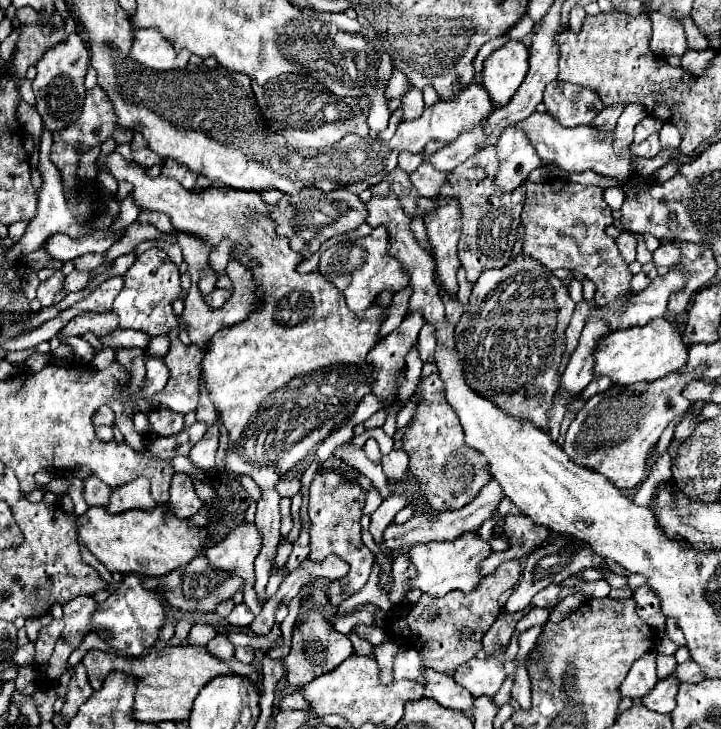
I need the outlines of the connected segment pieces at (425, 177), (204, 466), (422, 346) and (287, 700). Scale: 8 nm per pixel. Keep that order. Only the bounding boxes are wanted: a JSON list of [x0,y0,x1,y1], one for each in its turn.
[[409,162,447,198],[189,420,219,470],[417,324,437,362],[281,690,311,710]]

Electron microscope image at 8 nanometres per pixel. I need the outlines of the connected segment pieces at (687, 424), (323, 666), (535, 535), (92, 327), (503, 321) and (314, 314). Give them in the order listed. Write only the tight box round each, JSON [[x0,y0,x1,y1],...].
[[671,402,703,458],[283,602,353,688],[481,516,549,576],[61,312,118,338],[455,254,573,430],[99,152,387,606]]

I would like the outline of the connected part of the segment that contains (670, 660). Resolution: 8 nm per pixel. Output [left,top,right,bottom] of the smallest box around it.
[657,654,677,680]

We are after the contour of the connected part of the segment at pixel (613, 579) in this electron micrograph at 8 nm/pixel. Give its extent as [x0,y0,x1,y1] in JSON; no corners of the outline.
[599,562,627,588]

